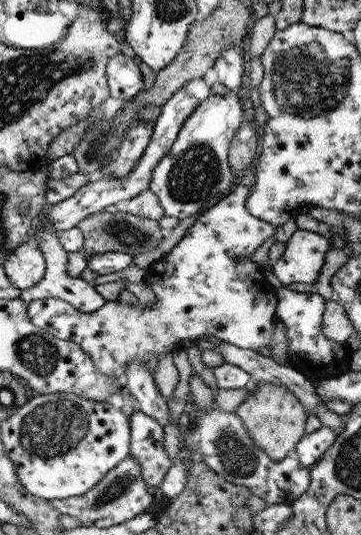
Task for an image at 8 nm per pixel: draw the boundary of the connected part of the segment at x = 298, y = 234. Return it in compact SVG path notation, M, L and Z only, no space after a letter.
M298 228L287 241L284 254L273 261L273 274L285 286L292 283L314 285L329 249L331 240L327 237Z

